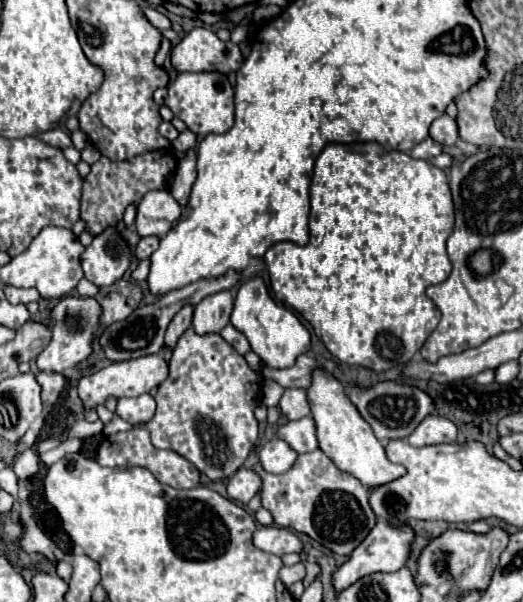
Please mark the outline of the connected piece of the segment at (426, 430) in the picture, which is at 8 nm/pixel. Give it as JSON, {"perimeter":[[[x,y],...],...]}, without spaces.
{"perimeter":[[[428,416],[424,418],[418,428],[408,436],[412,446],[428,446],[428,444],[452,444],[456,442],[456,426],[442,416]]]}

